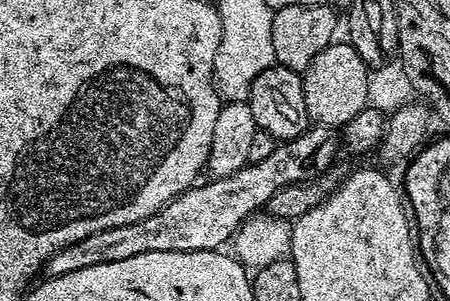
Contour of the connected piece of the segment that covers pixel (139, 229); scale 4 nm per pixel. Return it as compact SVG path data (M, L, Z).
M311 124L306 132L301 133L296 139L275 144L272 155L268 159L260 159L260 163L248 164L240 171L236 171L228 177L210 179L207 185L195 184L185 189L179 197L173 197L163 209L157 213L148 215L142 221L136 223L124 223L124 227L110 227L108 231L98 231L96 235L88 235L88 239L80 239L68 247L53 253L46 260L44 273L47 278L68 275L71 271L84 271L84 267L100 267L100 263L120 263L120 259L132 259L132 255L144 255L148 251L176 251L177 253L191 253L192 251L204 251L212 249L221 250L222 245L231 240L242 228L243 223L259 212L258 209L267 204L276 191L288 187L292 183L310 181L313 177L319 177L335 164L334 156L340 153L340 133L337 128L329 125Z

